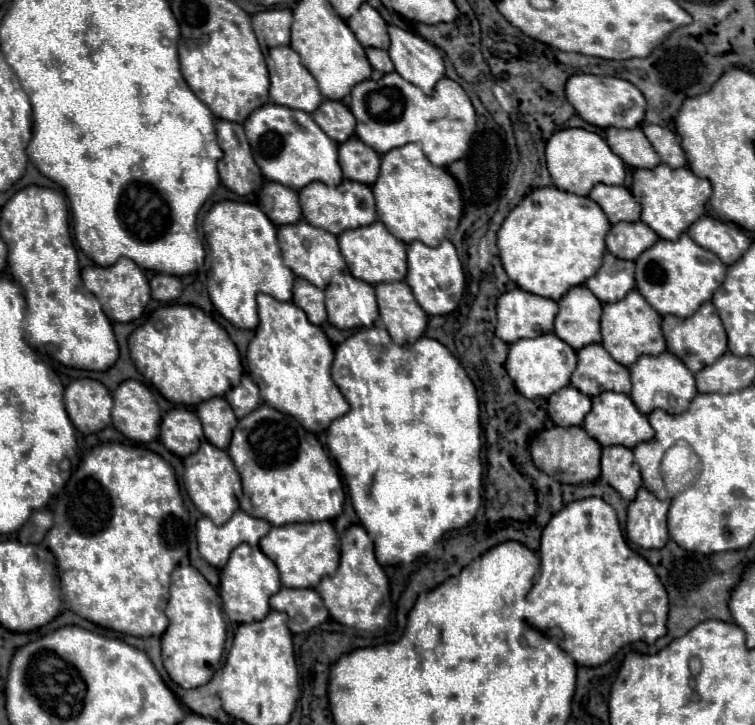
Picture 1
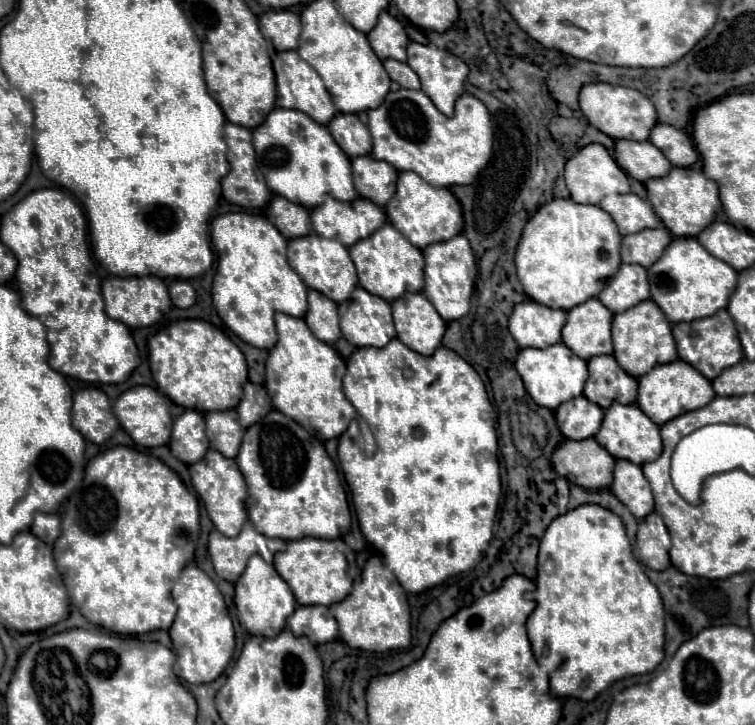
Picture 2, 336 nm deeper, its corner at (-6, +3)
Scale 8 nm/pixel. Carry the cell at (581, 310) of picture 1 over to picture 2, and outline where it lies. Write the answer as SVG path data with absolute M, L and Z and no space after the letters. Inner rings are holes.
M596 297L584 301L568 311L566 325L562 329L562 343L586 361L596 355L612 353L610 323L610 309L606 309Z

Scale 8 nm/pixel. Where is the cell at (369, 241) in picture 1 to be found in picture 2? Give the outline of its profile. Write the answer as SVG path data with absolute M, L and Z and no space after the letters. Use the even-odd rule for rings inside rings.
M390 223L350 247L350 257L356 265L360 287L366 291L392 301L406 293L418 293L424 285L424 257L418 247L414 247L402 233L398 233Z

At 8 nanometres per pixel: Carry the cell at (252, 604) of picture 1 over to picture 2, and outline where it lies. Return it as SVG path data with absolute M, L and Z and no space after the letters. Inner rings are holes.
M260 555L250 557L242 577L236 581L236 593L234 603L238 611L240 623L248 629L252 635L264 635L264 637L276 637L284 627L288 615L296 609L296 599L286 581L276 573L274 565L266 563Z

